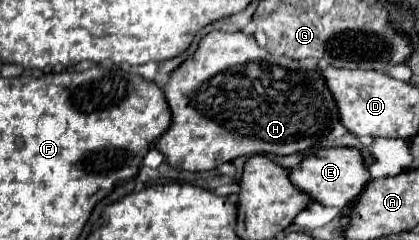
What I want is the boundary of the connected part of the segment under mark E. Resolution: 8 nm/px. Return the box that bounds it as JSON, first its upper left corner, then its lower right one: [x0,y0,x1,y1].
[288,148,370,208]

